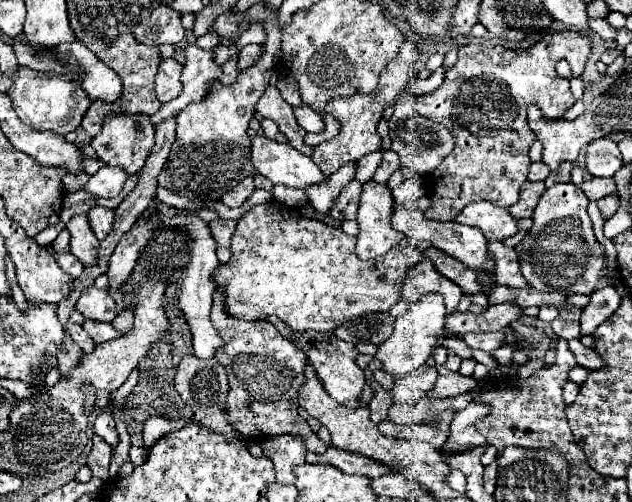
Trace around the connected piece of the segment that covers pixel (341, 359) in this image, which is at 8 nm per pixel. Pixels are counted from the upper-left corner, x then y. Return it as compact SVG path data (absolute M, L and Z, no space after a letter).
M267 317L289 341L293 341L295 345L299 345L299 349L309 357L311 365L315 367L325 391L339 403L347 403L351 399L359 399L359 395L365 389L365 373L363 369L359 369L355 365L355 357L357 357L357 349L353 343L341 341L335 337L333 331L293 331L287 329L287 325L279 323L277 317Z

